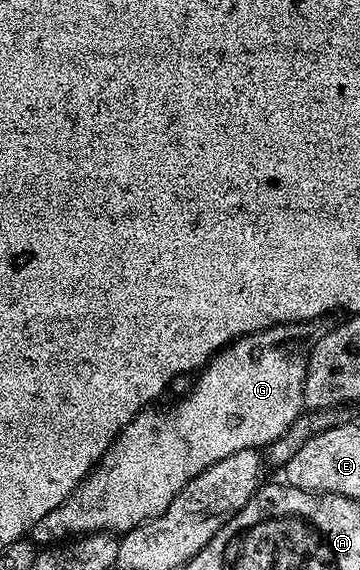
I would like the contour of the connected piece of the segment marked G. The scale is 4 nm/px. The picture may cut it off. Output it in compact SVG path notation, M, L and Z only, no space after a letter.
M315 321L279 323L276 327L264 327L258 331L252 331L249 335L242 335L241 338L235 339L230 345L224 347L222 351L215 352L206 367L198 372L197 378L199 380L192 385L191 392L172 411L155 412L151 411L155 409L144 409L133 417L133 421L129 421L129 425L125 425L125 429L120 431L119 436L111 442L111 448L99 458L98 463L91 468L90 473L79 482L78 489L65 502L57 505L57 509L45 513L45 517L41 517L41 521L37 521L37 525L31 531L30 538L39 545L55 545L60 541L66 540L68 537L94 535L97 531L108 533L132 531L137 525L141 525L161 513L165 513L165 509L169 509L173 497L177 497L177 493L181 493L181 489L187 484L187 480L197 477L209 465L213 465L217 461L221 461L238 451L263 449L266 448L267 444L277 441L277 437L285 434L293 425L293 421L297 421L297 417L303 414L305 410L303 381L307 376L307 357L311 353L311 348L314 347L317 341L321 341L321 337L323 336L324 328L322 326L318 327L319 325Z

